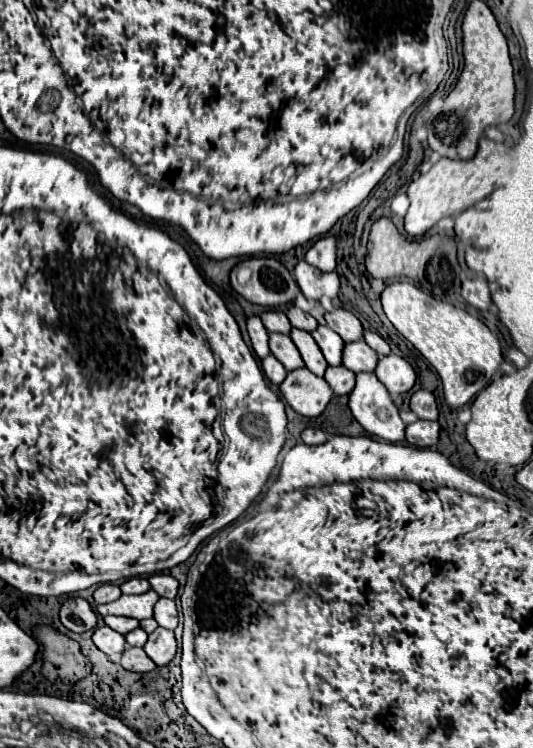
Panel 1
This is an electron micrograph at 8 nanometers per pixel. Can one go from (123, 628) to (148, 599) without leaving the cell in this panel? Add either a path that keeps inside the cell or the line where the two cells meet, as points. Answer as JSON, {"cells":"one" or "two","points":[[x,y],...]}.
{"cells":"two","points":[[104,617],[109,615],[127,616],[128,618],[135,618],[139,621]]}

